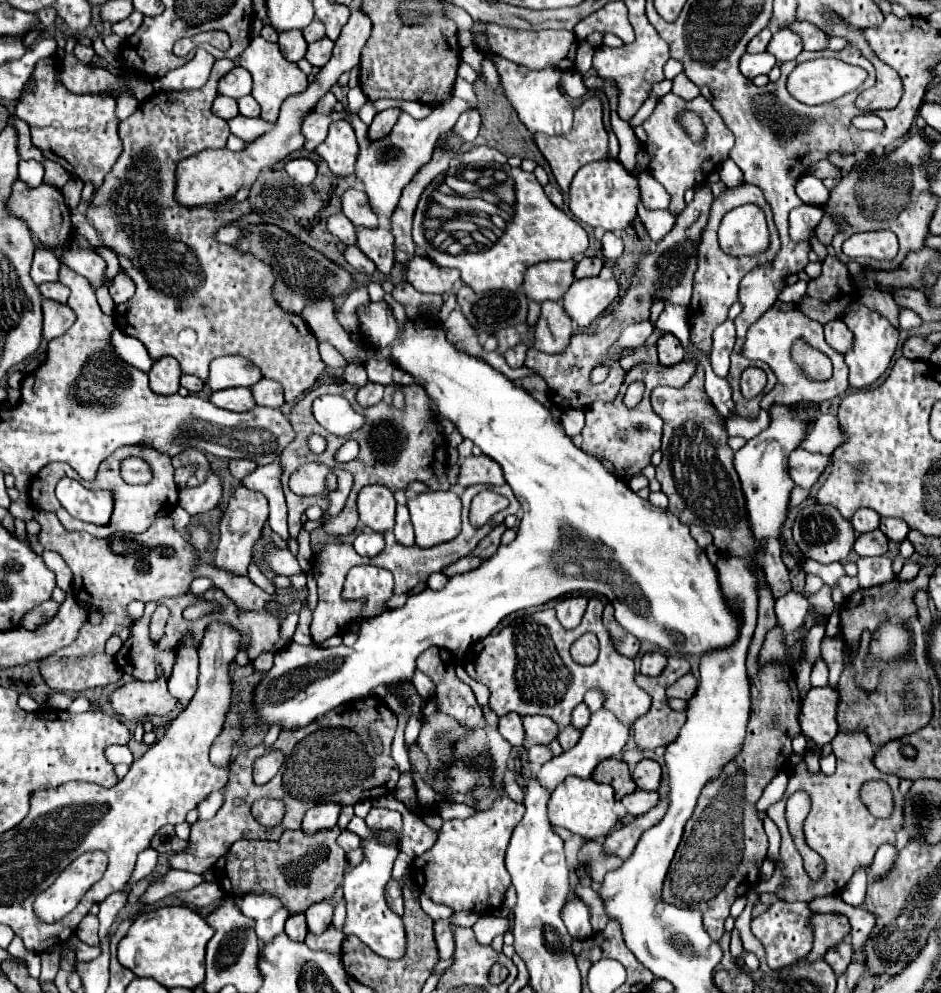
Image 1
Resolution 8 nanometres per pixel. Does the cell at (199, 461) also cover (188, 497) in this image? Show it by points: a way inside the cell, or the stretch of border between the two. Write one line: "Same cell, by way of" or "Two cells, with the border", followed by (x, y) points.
Two cells, with the border (187, 487), (197, 487), (198, 485), (201, 485), (205, 481), (205, 478), (208, 476), (211, 466)

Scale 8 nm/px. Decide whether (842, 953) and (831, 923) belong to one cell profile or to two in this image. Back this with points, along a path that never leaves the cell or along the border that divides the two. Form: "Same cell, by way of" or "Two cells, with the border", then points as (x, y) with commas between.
Two cells, with the border (823, 959), (825, 952), (827, 952), (829, 948), (832, 948), (834, 945), (840, 944), (850, 934)

